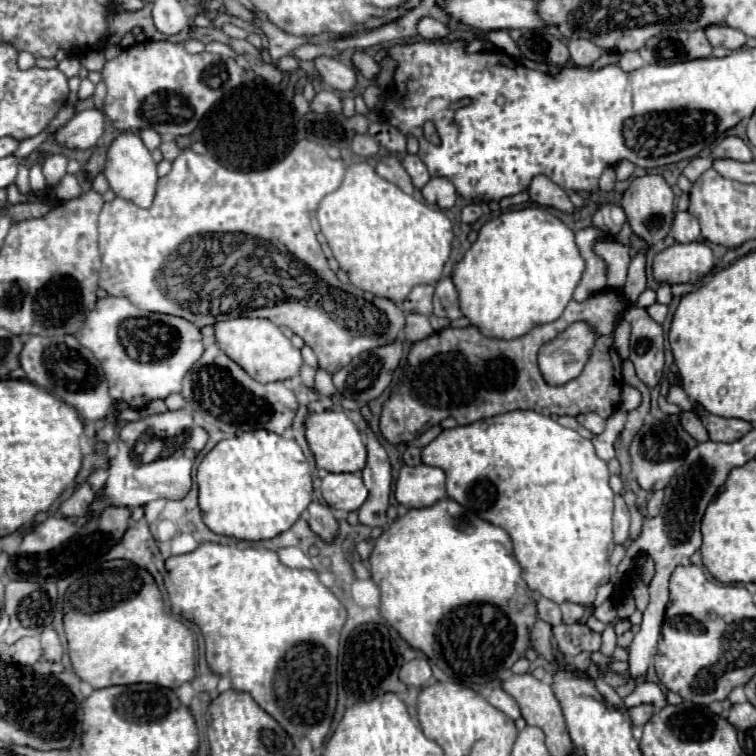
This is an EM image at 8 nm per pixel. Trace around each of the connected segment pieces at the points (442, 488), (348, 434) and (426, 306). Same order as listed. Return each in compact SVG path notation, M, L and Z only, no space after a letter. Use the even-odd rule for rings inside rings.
M418 464L402 466L394 496L404 508L426 508L446 498L446 474L442 468Z
M324 410L322 414L310 414L306 420L306 438L314 452L318 470L360 472L366 466L366 446L362 434L344 412Z
M416 286L402 304L404 312L416 312L422 316L430 316L432 314L432 296L434 296L434 286Z

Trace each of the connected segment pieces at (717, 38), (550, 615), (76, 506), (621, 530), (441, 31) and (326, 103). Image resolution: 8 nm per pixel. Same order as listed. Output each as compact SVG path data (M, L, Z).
M710 26L706 28L706 38L712 46L724 46L728 50L736 50L746 44L746 36L730 26Z
M540 598L538 600L538 618L556 626L562 622L562 612L560 612L560 606L548 598Z
M84 482L66 502L62 502L62 506L60 506L62 516L66 516L66 518L80 518L80 516L84 516L88 512L90 502L94 500L94 496L96 496L96 492L90 488L88 482Z
M616 496L616 510L614 510L614 544L624 544L628 538L630 528L630 512L622 496Z
M428 16L420 18L416 28L418 28L418 34L426 40L440 40L448 34L448 28L440 20L434 20L434 18L428 18Z
M320 90L314 100L310 102L312 112L340 112L342 110L342 100L330 92L330 90Z

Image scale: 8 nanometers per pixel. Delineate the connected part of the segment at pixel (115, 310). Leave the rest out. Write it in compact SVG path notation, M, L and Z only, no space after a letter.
M116 296L100 298L74 336L94 352L108 380L110 396L126 400L134 410L144 408L156 398L164 400L168 394L180 392L182 378L204 352L202 334L192 322L138 310L130 300Z

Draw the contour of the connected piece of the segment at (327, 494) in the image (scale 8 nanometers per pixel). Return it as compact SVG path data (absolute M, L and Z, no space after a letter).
M326 474L322 478L320 492L330 508L344 512L358 510L368 496L360 474Z

